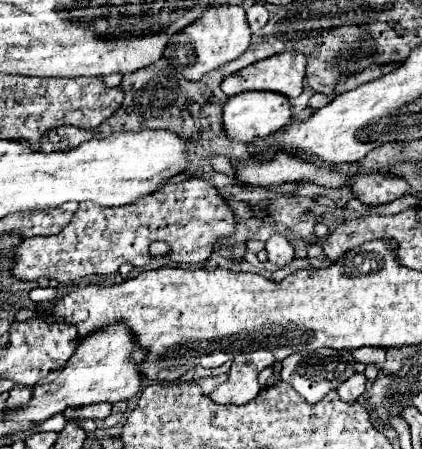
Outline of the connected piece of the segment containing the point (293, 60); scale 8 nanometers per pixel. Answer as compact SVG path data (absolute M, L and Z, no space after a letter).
M281 53L259 63L253 63L233 75L227 75L221 83L225 95L237 95L243 91L273 91L285 97L299 97L305 77L303 53Z

